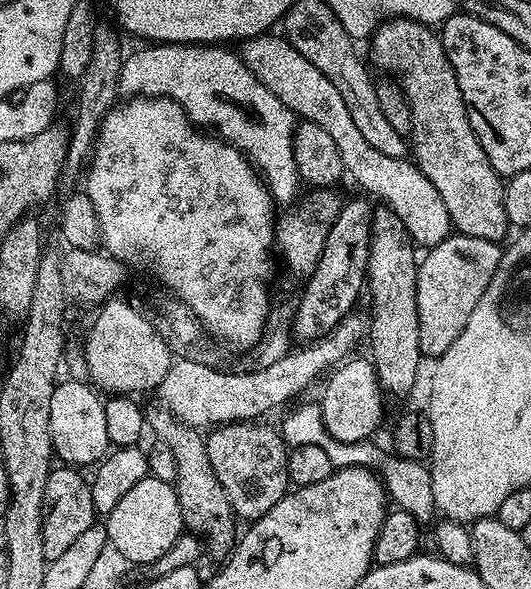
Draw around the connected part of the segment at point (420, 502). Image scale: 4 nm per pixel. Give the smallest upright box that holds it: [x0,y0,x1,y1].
[280,404,436,525]

